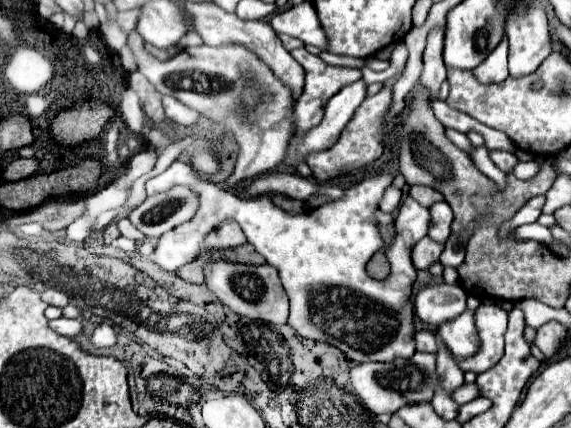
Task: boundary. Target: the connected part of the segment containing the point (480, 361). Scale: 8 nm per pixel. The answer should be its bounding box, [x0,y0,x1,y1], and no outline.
[457,303,507,371]

